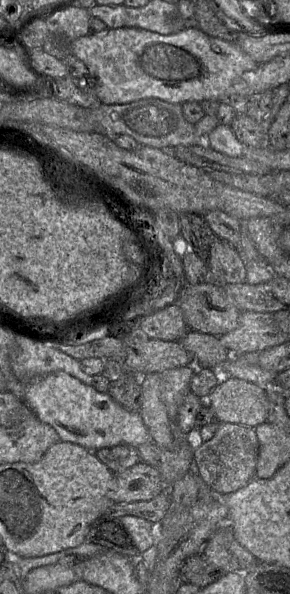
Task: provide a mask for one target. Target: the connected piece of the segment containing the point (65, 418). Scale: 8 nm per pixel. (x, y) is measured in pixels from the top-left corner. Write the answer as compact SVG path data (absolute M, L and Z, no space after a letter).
M64 371L53 372L24 386L22 400L42 422L56 430L60 441L75 443L91 451L120 444L137 448L141 444L152 441L139 411L125 409L108 392L99 392L93 386L81 382Z

